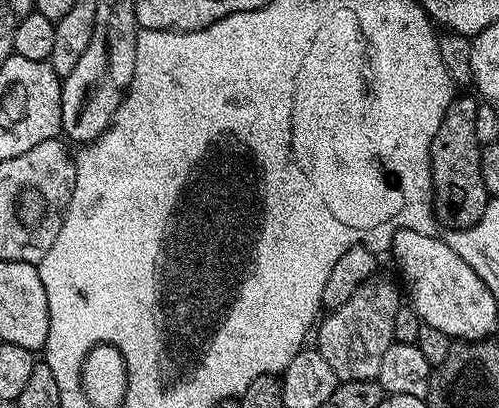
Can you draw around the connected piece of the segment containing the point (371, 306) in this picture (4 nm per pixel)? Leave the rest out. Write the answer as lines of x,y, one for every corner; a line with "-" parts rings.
372,277
362,283
345,305
328,310
318,324
317,350
333,365
333,373
340,381
378,380
381,357
394,340
393,317
397,317
401,299
398,289
389,280
379,278

